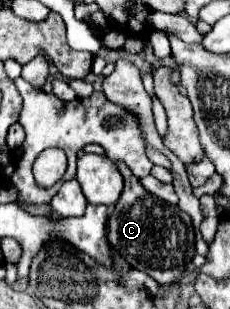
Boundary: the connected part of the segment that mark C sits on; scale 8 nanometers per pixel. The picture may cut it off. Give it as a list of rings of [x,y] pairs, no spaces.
[[[122,161],[118,163],[118,169],[124,177],[124,191],[108,219],[108,241],[134,269],[150,275],[160,285],[170,285],[190,267],[196,253],[190,215],[182,213],[178,205],[170,205],[148,193],[140,179],[134,177],[134,173]]]

